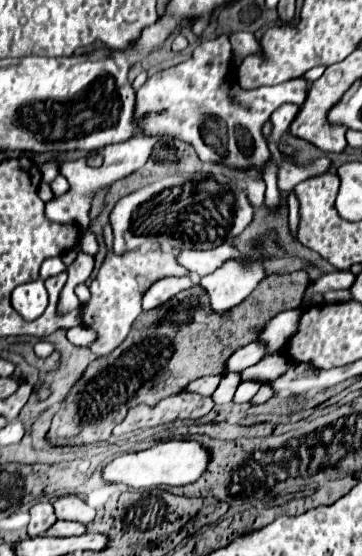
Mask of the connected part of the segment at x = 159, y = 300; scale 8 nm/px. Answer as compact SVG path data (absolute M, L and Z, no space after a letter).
M171 276L171 278L161 278L161 280L153 282L153 286L143 296L143 310L151 310L151 308L167 302L177 292L187 290L191 284L193 282L191 282L189 276L179 276L179 278Z

